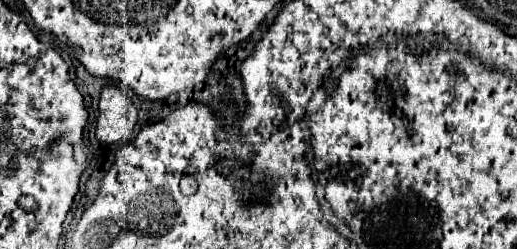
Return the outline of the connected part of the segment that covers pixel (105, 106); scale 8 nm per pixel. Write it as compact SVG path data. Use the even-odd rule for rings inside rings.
M105 87L101 93L99 101L99 117L97 117L97 127L95 127L95 137L101 143L117 143L123 139L129 139L133 135L133 127L137 125L137 109L133 101L125 95L125 91L117 87Z

